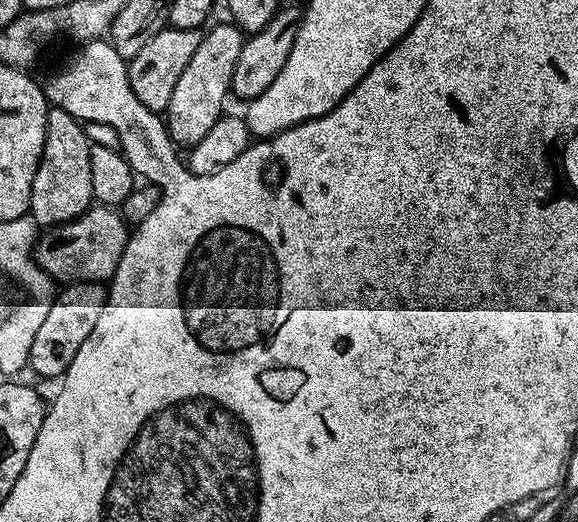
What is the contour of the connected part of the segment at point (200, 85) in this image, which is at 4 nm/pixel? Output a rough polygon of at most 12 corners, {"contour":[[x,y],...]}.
{"contour":[[204,32],[178,77],[168,137],[190,150],[225,115],[246,34]]}

